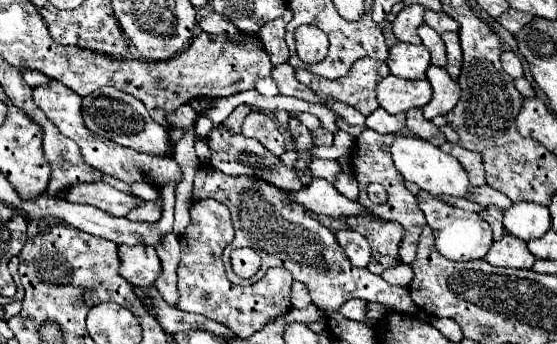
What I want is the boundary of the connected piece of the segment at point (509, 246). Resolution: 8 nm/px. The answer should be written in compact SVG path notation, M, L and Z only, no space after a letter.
M504 235L500 241L496 241L484 259L496 267L516 267L516 269L532 269L536 261L536 257L528 251L526 243L516 239L514 235Z

